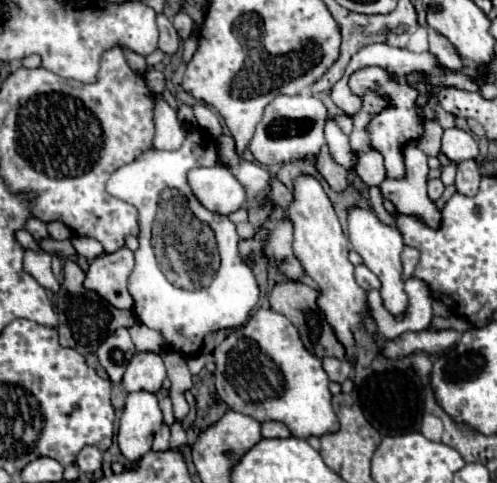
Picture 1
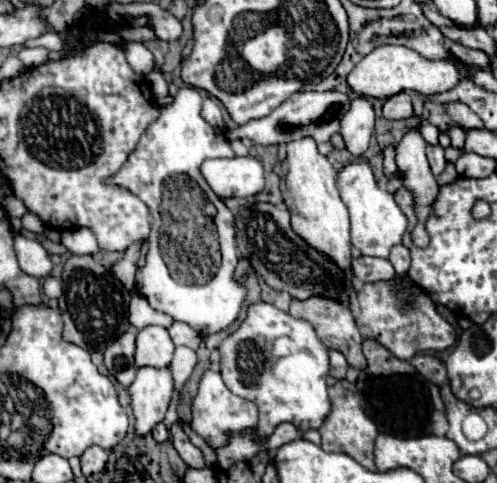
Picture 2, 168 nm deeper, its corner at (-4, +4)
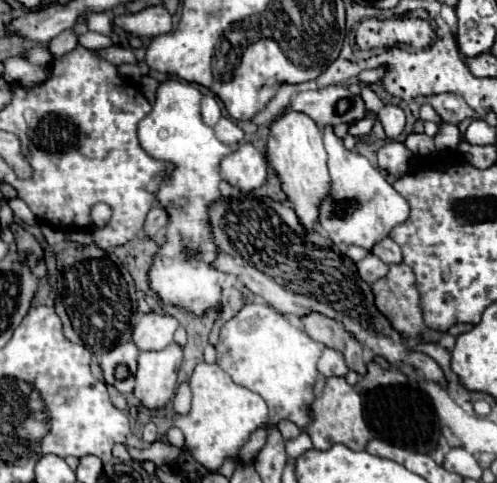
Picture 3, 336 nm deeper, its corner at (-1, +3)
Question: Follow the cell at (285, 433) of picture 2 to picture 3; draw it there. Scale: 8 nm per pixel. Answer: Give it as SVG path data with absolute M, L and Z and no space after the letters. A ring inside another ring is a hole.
M287 419L279 421L279 431L281 431L283 439L293 439L293 437L297 437L301 433L301 429L293 421L287 421Z

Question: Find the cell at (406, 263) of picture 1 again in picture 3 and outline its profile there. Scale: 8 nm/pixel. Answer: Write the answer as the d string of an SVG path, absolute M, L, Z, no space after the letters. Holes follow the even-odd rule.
M389 237L377 241L377 243L373 245L371 253L377 255L377 257L379 257L383 263L387 263L387 265L401 261L401 247L399 247L393 239L389 239Z

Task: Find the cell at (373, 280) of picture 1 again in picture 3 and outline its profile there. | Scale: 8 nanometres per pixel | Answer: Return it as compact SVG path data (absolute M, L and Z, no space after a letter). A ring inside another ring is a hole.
M371 253L357 263L357 269L359 269L359 275L363 281L369 281L369 283L375 283L379 281L381 277L385 277L385 273L389 271L389 267L379 259L379 257L373 257Z

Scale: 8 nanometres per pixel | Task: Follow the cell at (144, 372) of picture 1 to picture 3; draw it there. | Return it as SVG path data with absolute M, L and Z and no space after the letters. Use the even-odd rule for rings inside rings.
M159 311L141 313L133 329L133 343L139 349L163 349L173 341L177 325L179 321L173 315L165 315Z

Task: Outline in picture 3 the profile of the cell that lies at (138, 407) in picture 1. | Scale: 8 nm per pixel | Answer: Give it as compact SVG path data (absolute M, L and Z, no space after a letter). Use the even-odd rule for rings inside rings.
M177 343L161 351L139 351L139 369L135 375L135 397L147 409L163 407L175 395L177 373L183 359L183 347Z

